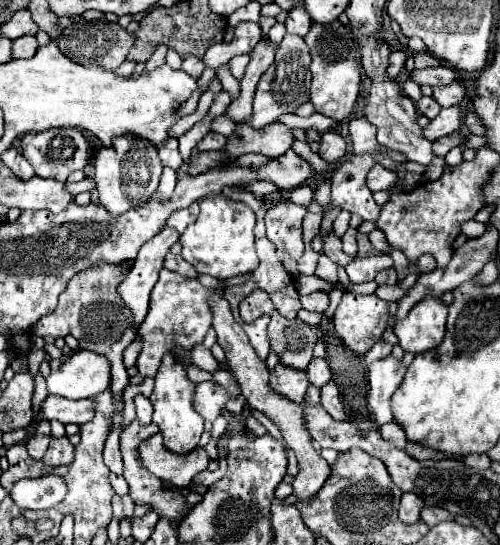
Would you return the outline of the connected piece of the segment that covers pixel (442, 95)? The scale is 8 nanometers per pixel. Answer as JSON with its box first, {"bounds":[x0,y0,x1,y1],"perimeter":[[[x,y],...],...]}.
{"bounds":[433,81,465,107],"perimeter":[[[459,81],[449,83],[449,85],[441,85],[441,87],[433,87],[433,97],[437,99],[437,103],[441,107],[451,107],[455,103],[461,103],[465,97],[465,89]]]}

